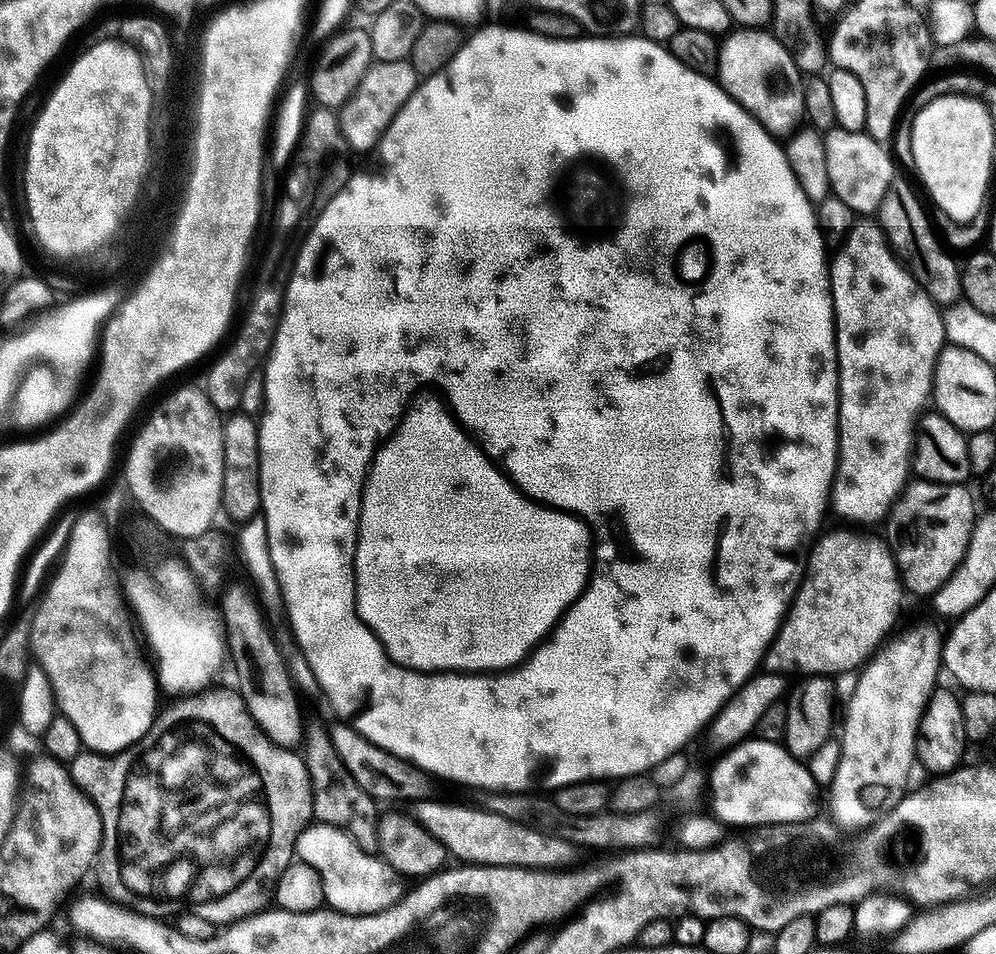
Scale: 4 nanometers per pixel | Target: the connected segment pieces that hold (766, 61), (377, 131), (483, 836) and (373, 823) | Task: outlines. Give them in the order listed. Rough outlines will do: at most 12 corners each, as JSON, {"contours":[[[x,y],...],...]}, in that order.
{"contours":[[[771,31],[719,41],[724,93],[768,132],[805,119],[800,67]],[[408,60],[376,62],[338,110],[353,153],[379,145],[418,86]],[[415,801],[449,857],[554,870],[574,845],[479,806]],[[327,731],[302,742],[312,815],[362,850],[380,851],[373,800],[342,766]]]}

